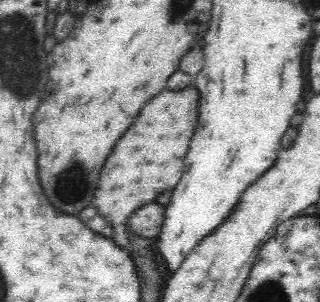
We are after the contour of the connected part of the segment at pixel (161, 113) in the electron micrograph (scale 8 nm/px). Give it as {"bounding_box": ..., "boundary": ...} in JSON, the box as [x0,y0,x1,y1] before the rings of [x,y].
{"bounding_box":[94,83,200,249],"boundary":[[[193,83],[182,91],[158,93],[136,117],[134,125],[124,133],[110,153],[106,167],[102,169],[98,191],[94,195],[96,209],[113,228],[114,243],[122,249],[128,246],[125,225],[128,217],[142,205],[154,201],[162,191],[170,191],[182,177],[182,163],[188,153],[188,143],[199,122],[200,96]]]}

